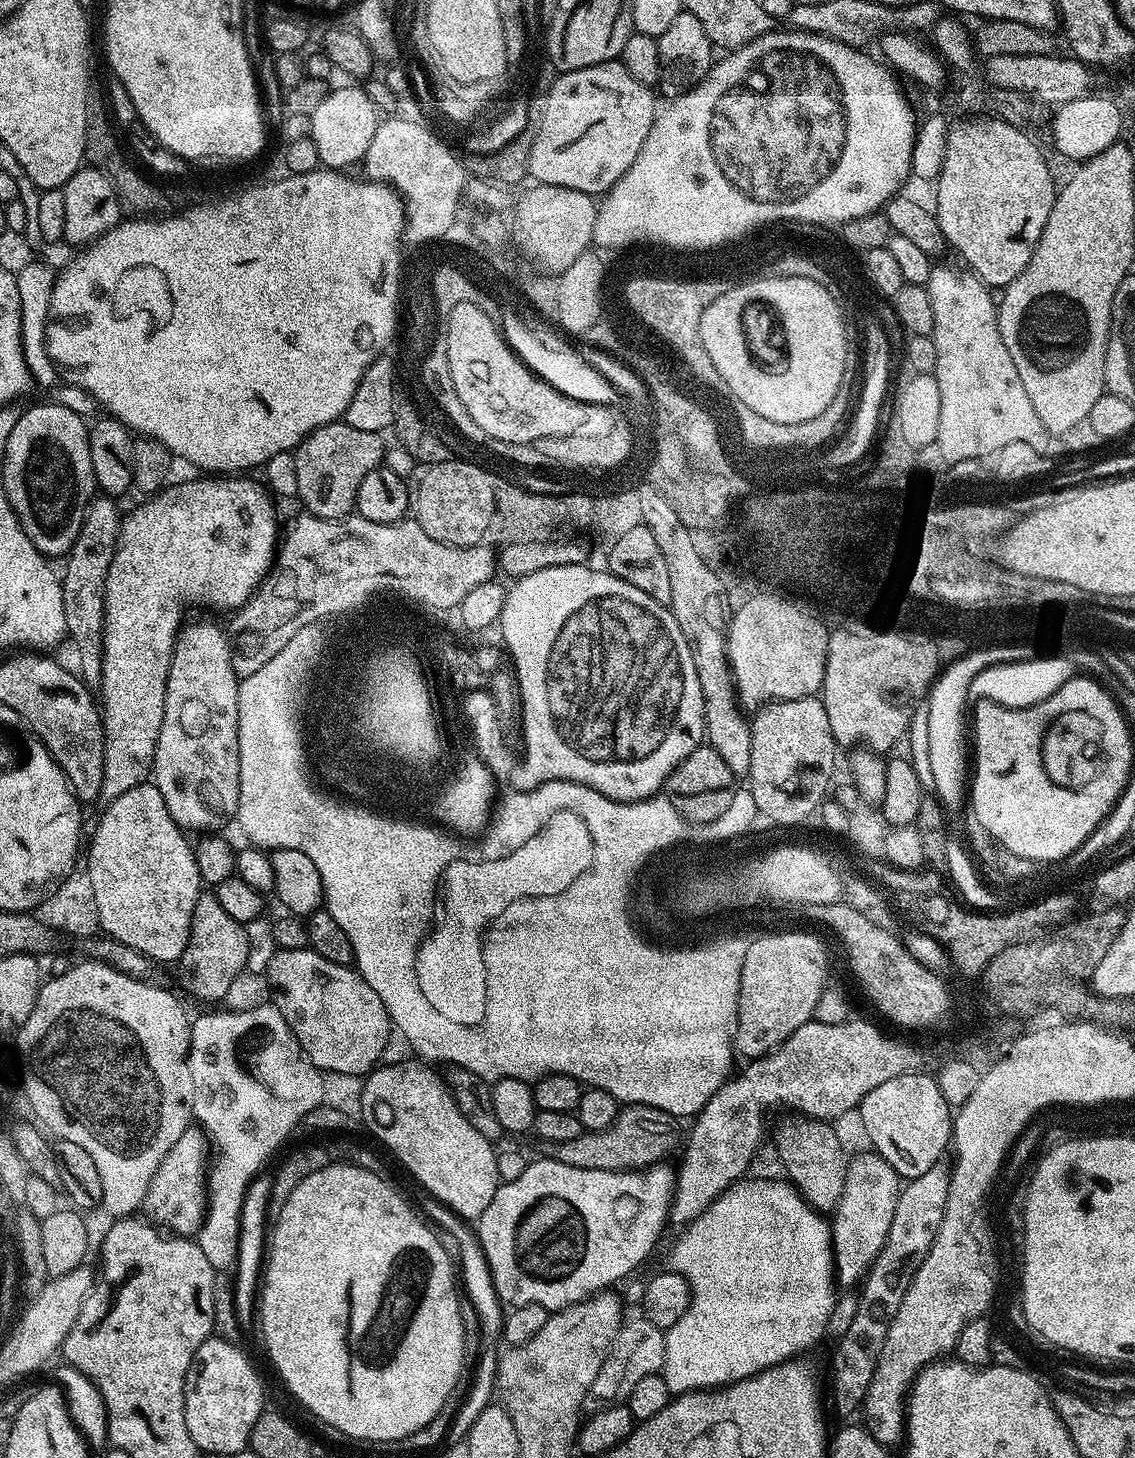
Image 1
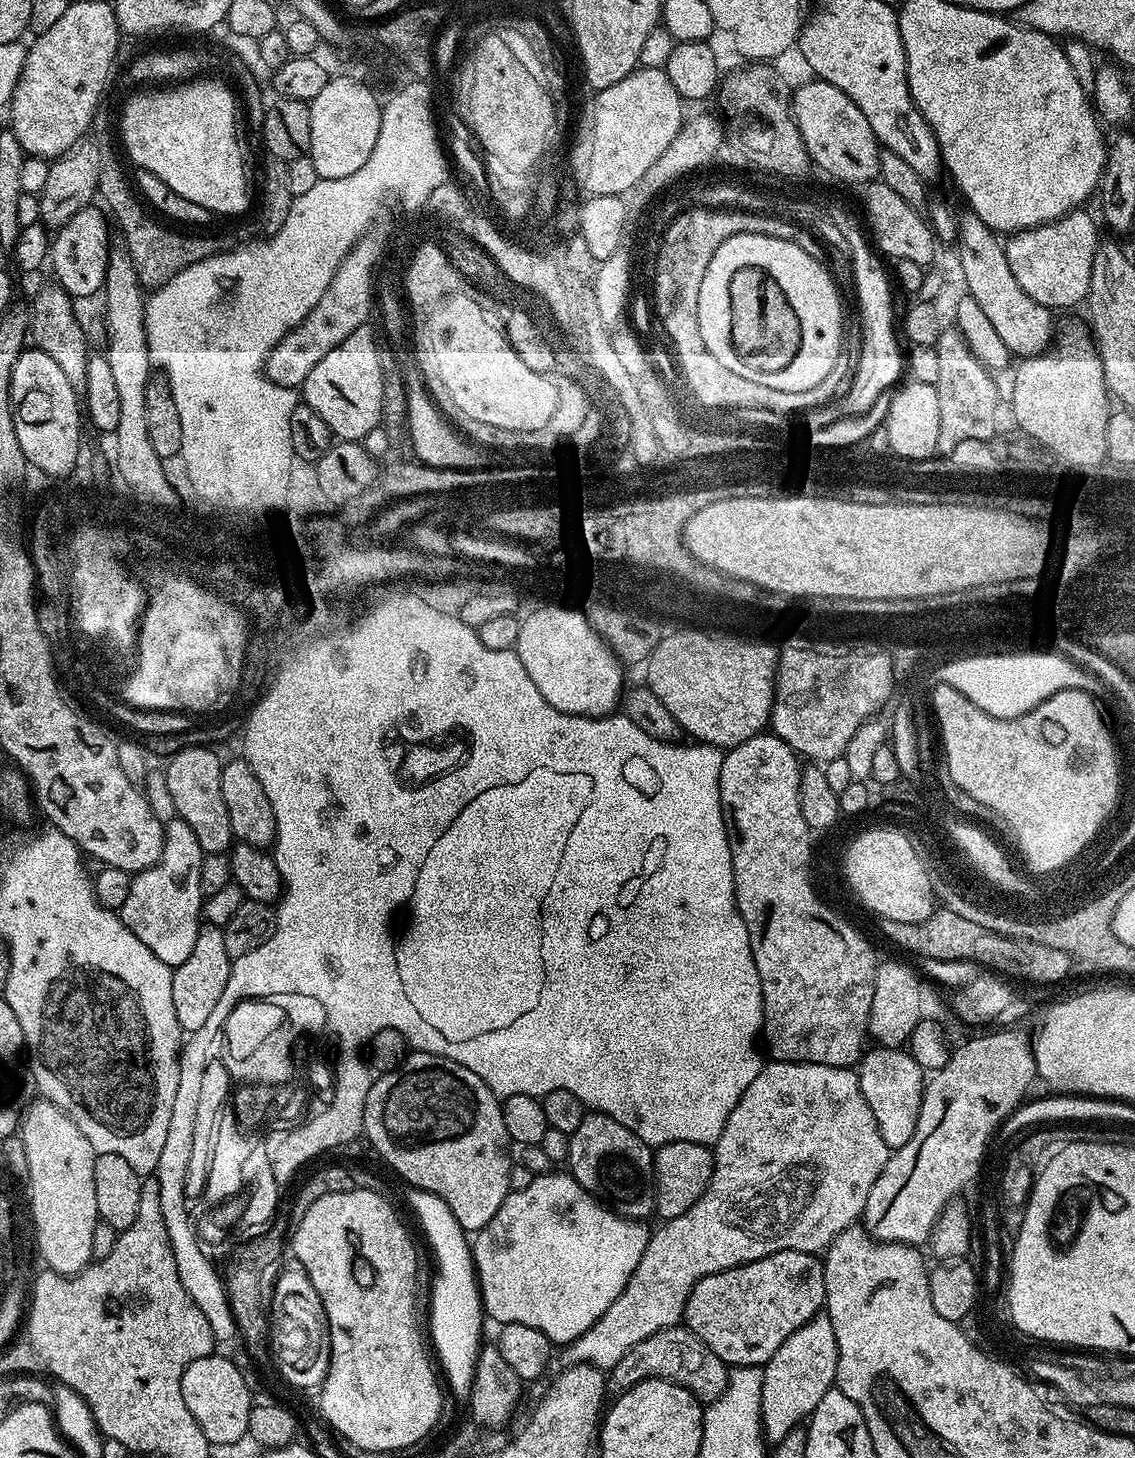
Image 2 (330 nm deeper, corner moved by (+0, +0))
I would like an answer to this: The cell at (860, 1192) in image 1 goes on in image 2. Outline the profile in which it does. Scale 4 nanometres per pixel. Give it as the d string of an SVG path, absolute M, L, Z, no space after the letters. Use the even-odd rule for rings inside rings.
M817 1314L806 1322L763 1365L762 1378L762 1426L768 1442L782 1440L795 1428L801 1427L812 1415L814 1406L822 1402L826 1393L833 1391L838 1370L838 1342L834 1338L834 1326L826 1314Z

